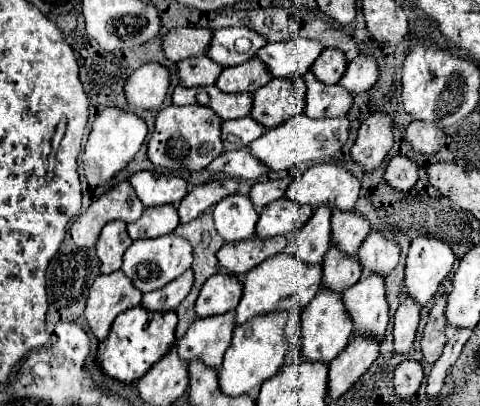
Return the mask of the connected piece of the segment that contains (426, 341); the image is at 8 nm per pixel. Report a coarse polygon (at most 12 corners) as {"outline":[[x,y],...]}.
{"outline":[[445,297],[429,311],[421,353],[433,365],[445,345]]}

